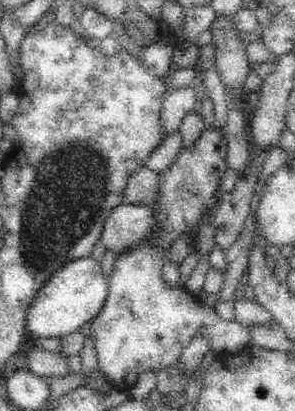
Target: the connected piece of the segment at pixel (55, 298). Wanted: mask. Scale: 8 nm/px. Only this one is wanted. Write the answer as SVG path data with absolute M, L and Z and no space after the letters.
M90 256L69 262L52 273L28 308L25 329L35 339L66 337L96 319L107 298L109 278Z

